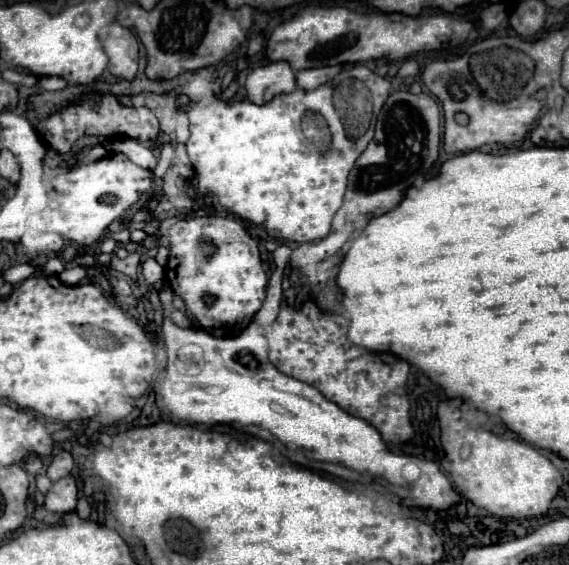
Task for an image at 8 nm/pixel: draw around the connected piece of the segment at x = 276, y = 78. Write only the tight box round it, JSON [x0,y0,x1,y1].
[246,61,294,105]

